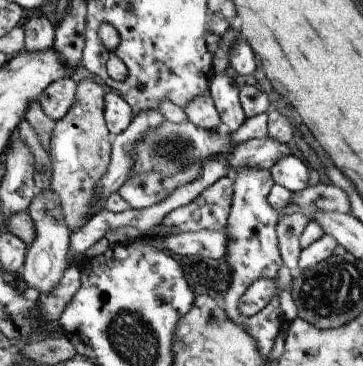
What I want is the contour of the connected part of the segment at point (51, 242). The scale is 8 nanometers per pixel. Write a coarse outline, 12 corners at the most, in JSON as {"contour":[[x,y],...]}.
{"contour":[[35,194],[21,278],[49,294],[70,266],[71,231],[59,196]]}

